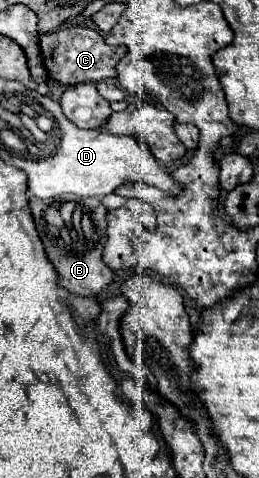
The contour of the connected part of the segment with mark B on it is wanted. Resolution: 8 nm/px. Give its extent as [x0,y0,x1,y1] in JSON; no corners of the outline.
[30,197,112,297]

